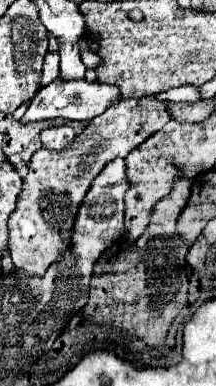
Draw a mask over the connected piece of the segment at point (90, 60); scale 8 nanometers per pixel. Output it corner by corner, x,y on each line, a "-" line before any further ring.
80,43
80,55
82,55
82,61
84,61
86,69
94,71
96,67
100,67
100,57
96,53
90,53
88,49
82,49
82,43

